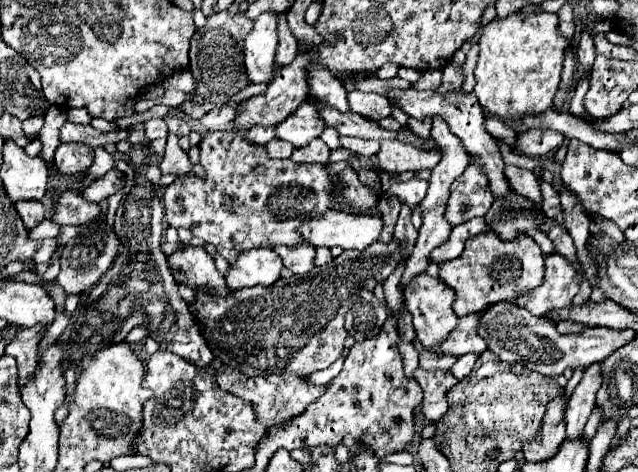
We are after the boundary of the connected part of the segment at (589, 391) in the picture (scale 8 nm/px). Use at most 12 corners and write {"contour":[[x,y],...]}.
{"contour":[[601,364],[585,368],[567,410],[567,440],[577,440],[595,408]]}

